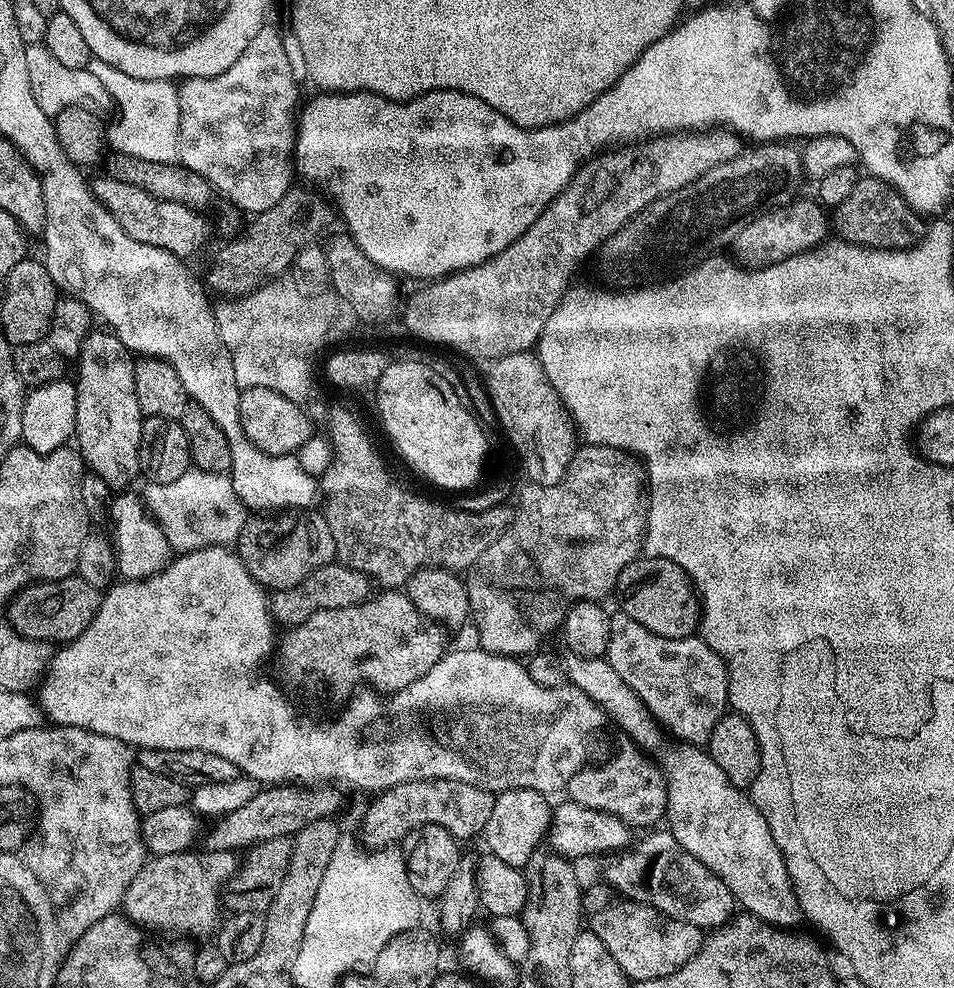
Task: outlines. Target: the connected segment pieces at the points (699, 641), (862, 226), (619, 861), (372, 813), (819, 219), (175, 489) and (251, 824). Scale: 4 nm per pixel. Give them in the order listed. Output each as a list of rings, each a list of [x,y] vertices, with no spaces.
[[[616,610],[610,616],[606,658],[644,707],[651,710],[657,725],[673,732],[685,745],[707,745],[714,726],[729,711],[728,665],[699,635],[662,638]]]
[[[871,174],[857,179],[854,194],[846,198],[834,212],[834,228],[839,239],[849,240],[867,248],[895,248],[907,250],[920,244],[930,229],[929,221],[908,204],[906,198],[887,180],[879,180]]]
[[[652,830],[647,833],[645,840],[637,839],[627,850],[613,855],[612,860],[604,868],[603,879],[606,881],[609,889],[620,891],[621,897],[629,900],[637,900],[640,904],[649,904],[651,908],[656,908],[662,914],[666,914],[675,920],[686,922],[690,926],[698,926],[702,930],[715,930],[723,928],[733,919],[738,905],[736,899],[730,894],[726,882],[722,878],[714,875],[710,869],[694,854],[686,851],[679,842],[675,840],[671,832],[667,830]]]
[[[415,780],[387,788],[369,800],[372,801],[360,820],[358,840],[365,849],[381,850],[399,845],[399,840],[407,841],[412,833],[427,824],[450,830],[450,834],[461,842],[467,842],[471,836],[479,837],[494,811],[496,796],[487,788],[470,786],[470,782]]]
[[[797,198],[791,204],[773,208],[771,212],[764,212],[763,215],[751,220],[738,234],[734,248],[737,248],[746,259],[753,260],[748,262],[756,266],[777,264],[780,260],[809,252],[811,248],[819,248],[829,239],[830,216],[823,204],[815,199],[804,199]]]
[[[189,467],[182,478],[174,478],[174,482],[165,484],[147,485],[148,489],[142,492],[142,499],[148,505],[149,511],[160,523],[168,539],[169,549],[183,554],[193,552],[199,548],[217,548],[219,546],[235,545],[248,521],[248,511],[234,491],[231,475],[210,474],[194,467]]]
[[[300,786],[261,787],[260,792],[250,798],[250,802],[245,802],[238,810],[230,810],[230,814],[211,821],[212,829],[202,836],[203,851],[240,854],[270,838],[295,837],[296,833],[303,830],[304,825],[333,815],[332,811],[339,806],[340,800],[332,792],[335,791],[305,790]]]

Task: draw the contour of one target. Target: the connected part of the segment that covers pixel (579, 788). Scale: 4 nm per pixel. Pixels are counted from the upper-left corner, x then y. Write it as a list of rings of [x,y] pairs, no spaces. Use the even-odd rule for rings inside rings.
[[[629,746],[621,752],[616,752],[609,758],[605,764],[589,763],[587,766],[580,768],[578,774],[574,774],[574,778],[570,778],[566,789],[567,799],[578,802],[582,806],[590,806],[590,810],[602,810],[606,814],[614,814],[618,818],[622,818],[622,822],[626,822],[628,827],[633,830],[651,829],[653,826],[665,819],[668,811],[668,777],[665,769],[660,768],[651,760],[651,755],[645,754],[639,747]]]

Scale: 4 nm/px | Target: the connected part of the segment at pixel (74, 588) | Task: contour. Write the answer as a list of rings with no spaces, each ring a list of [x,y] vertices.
[[[75,574],[61,580],[42,580],[20,589],[7,601],[6,619],[19,636],[43,640],[49,646],[63,646],[90,626],[94,614],[98,614],[101,599],[101,589],[90,586],[90,582]]]

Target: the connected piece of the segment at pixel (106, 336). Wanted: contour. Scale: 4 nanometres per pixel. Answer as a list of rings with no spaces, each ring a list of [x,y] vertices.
[[[92,330],[81,344],[80,373],[74,376],[77,392],[77,420],[74,444],[80,457],[84,459],[87,471],[107,482],[109,489],[124,490],[135,476],[141,475],[140,470],[140,439],[142,438],[142,422],[145,416],[140,413],[138,394],[134,394],[134,370],[136,360],[111,330]]]

